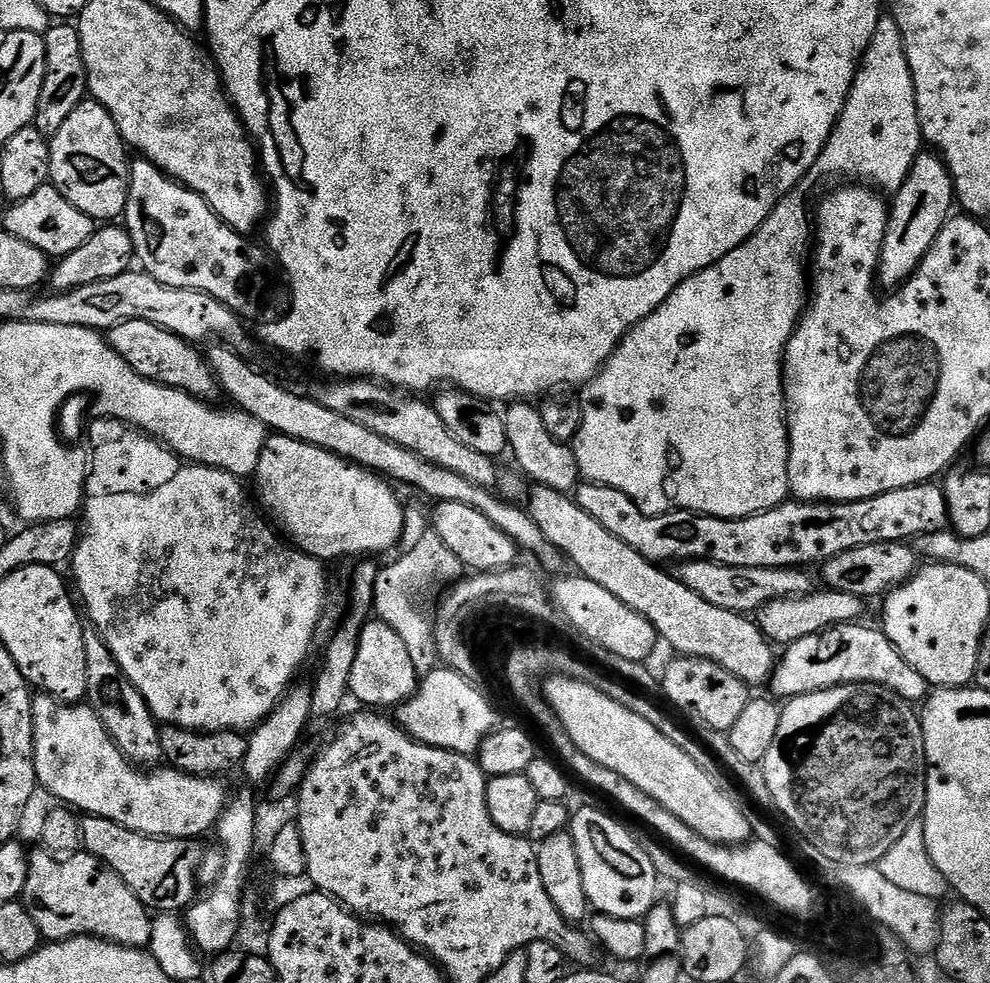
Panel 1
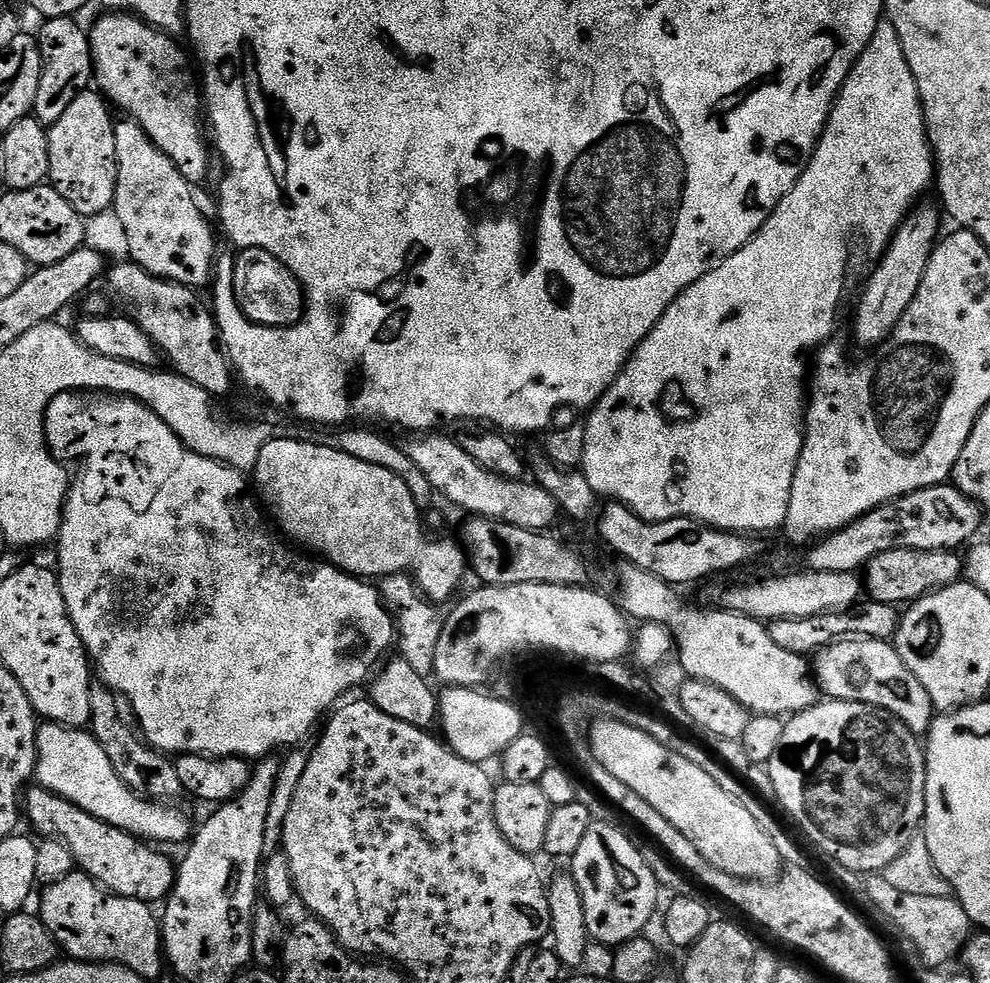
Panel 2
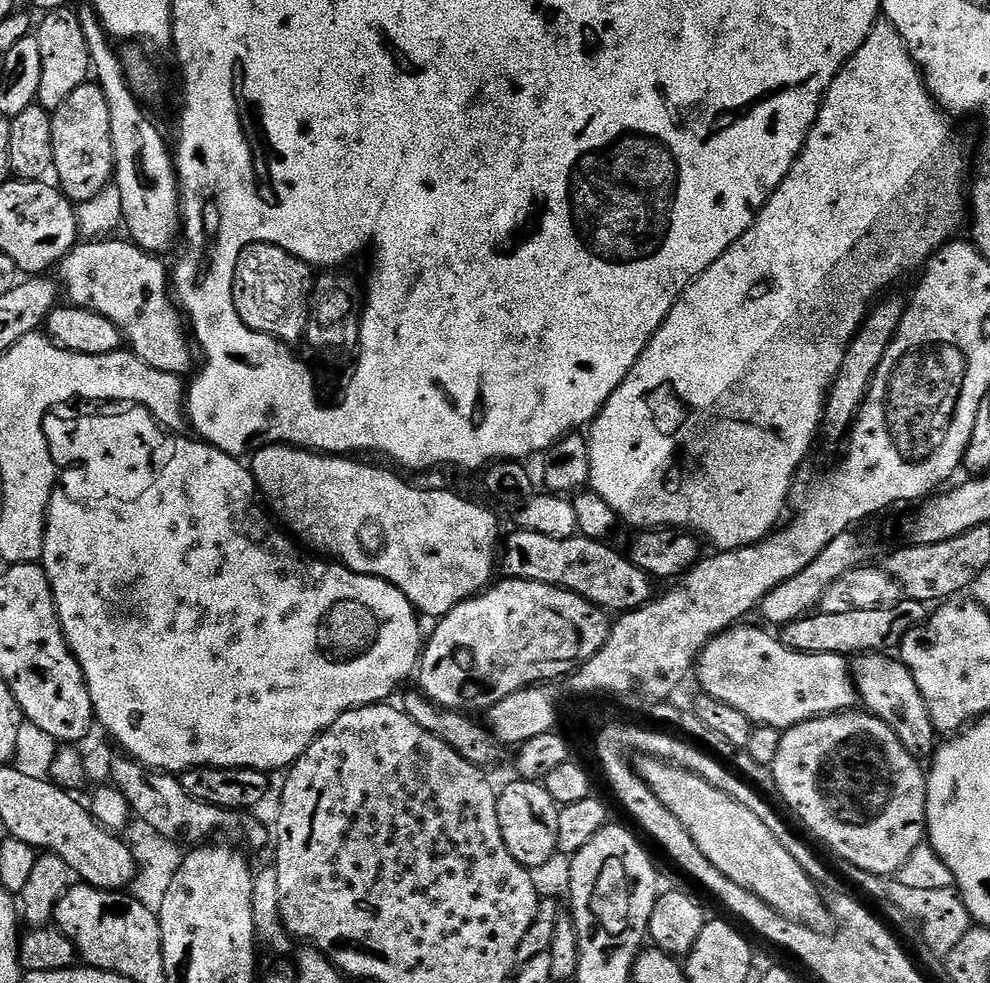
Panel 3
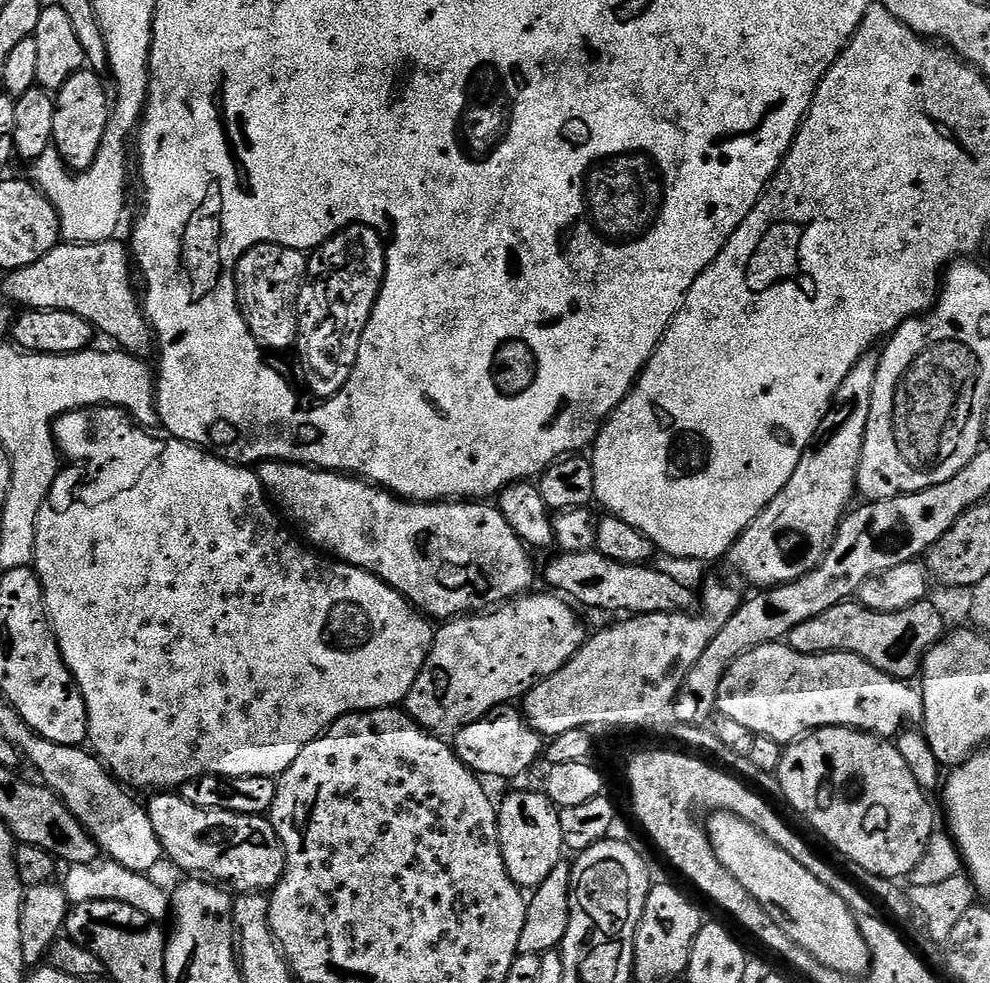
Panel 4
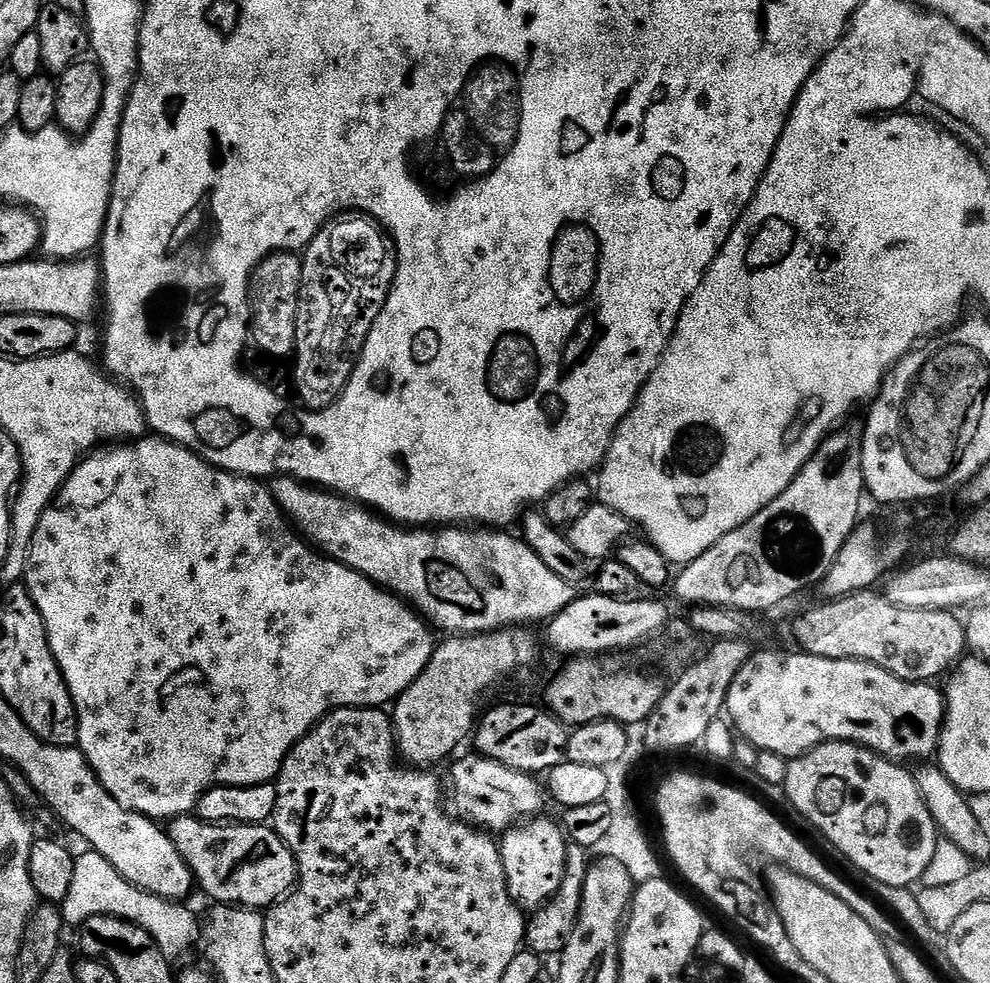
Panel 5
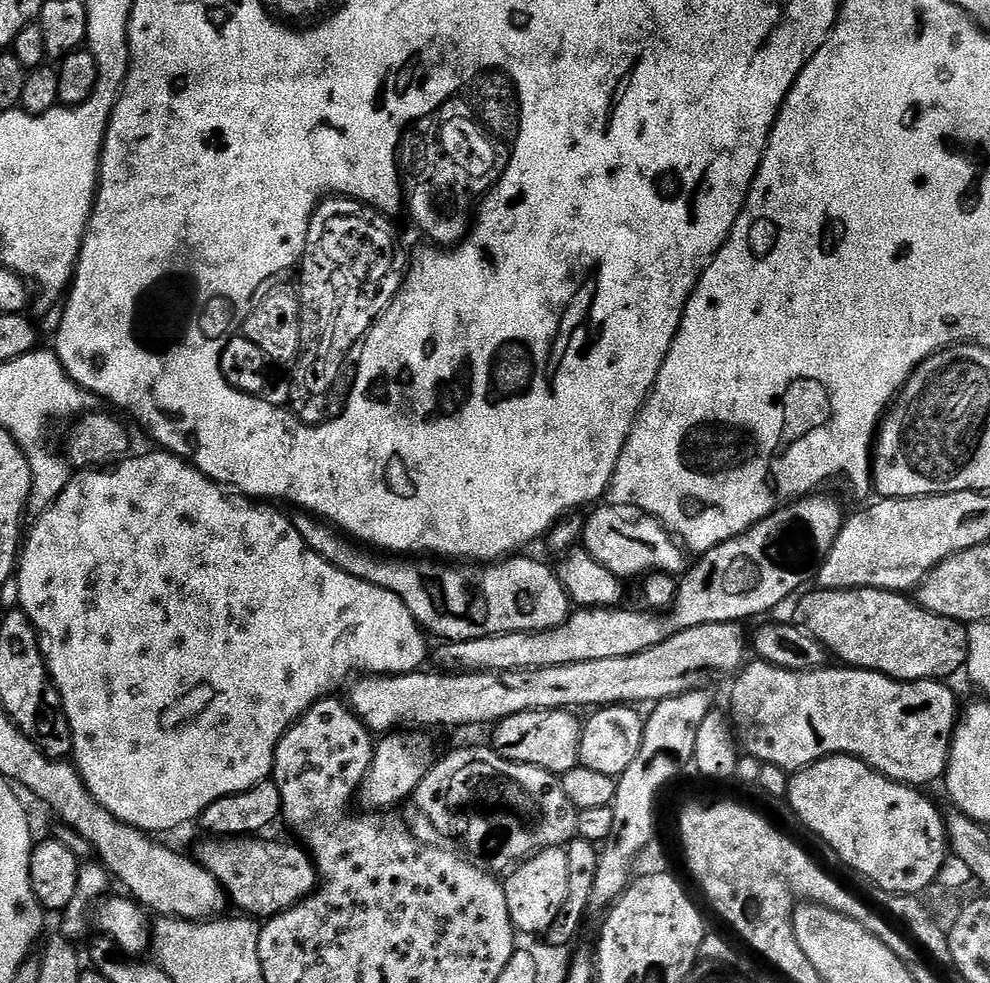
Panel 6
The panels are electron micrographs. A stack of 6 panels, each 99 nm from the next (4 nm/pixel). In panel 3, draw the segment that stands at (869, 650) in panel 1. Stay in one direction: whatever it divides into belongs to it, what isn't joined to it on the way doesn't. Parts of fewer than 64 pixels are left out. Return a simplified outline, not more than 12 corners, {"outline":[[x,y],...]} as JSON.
{"outline":[[851,661],[857,697],[914,759],[938,747],[928,703],[904,661]]}

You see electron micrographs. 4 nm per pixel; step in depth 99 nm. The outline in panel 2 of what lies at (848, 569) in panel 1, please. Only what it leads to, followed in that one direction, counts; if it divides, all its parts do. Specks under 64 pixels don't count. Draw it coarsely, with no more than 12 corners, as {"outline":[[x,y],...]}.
{"outline":[[952,550],[879,552],[866,564],[877,604],[907,605],[955,584]]}

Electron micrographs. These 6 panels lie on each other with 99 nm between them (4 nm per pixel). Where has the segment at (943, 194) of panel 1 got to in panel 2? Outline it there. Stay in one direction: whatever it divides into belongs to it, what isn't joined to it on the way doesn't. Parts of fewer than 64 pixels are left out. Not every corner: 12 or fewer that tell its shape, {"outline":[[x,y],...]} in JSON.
{"outline":[[917,203],[865,282],[858,347],[882,344],[922,286],[941,209]]}

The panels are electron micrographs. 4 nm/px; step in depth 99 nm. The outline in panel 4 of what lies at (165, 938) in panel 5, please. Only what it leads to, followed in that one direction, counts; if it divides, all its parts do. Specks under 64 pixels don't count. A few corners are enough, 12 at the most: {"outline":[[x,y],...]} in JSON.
{"outline":[[107,858],[62,877],[69,905],[126,902],[150,919],[170,916],[151,875]]}

